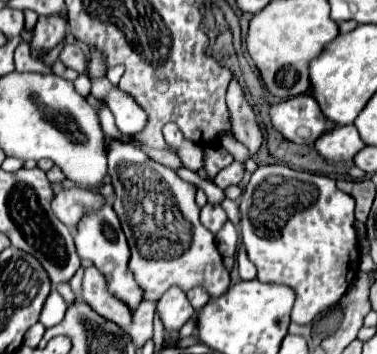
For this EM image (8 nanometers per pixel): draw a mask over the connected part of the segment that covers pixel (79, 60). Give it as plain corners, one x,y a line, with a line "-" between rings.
75,45
63,47
61,53
59,53
59,61
61,61
65,67
75,69
77,73
83,73
83,69
85,69
85,65
83,65
83,53
81,53
81,49
75,47

